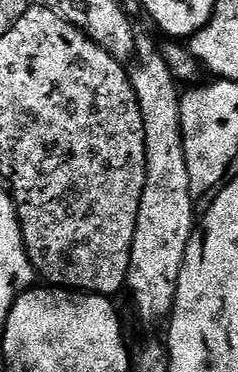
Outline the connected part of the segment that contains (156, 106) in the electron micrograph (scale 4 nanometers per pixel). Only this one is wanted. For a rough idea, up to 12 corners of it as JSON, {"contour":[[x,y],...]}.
{"contour":[[158,44],[131,82],[147,177],[127,291],[145,323],[173,314],[195,230],[182,92]]}

